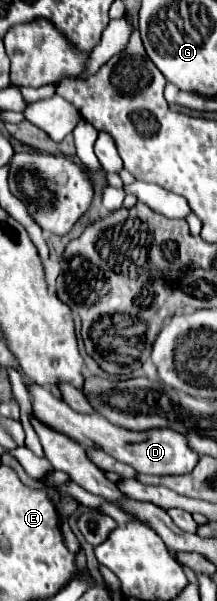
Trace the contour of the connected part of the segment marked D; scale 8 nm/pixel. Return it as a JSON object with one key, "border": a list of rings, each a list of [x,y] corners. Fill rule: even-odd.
{"border":[[[30,383],[30,395],[34,397],[34,401],[32,401],[34,415],[40,417],[40,421],[44,421],[52,429],[58,429],[64,435],[72,437],[82,447],[96,447],[96,449],[106,451],[114,459],[118,459],[126,465],[132,465],[138,473],[146,473],[146,475],[182,475],[182,473],[190,473],[194,469],[194,465],[198,463],[198,455],[194,451],[190,451],[184,435],[180,435],[172,429],[150,429],[150,431],[144,431],[144,433],[136,433],[136,431],[130,431],[130,429],[120,429],[120,427],[104,421],[104,417],[100,417],[100,413],[90,413],[90,415],[76,413],[72,407],[68,407],[60,399],[58,389],[40,387],[36,383]]]}

